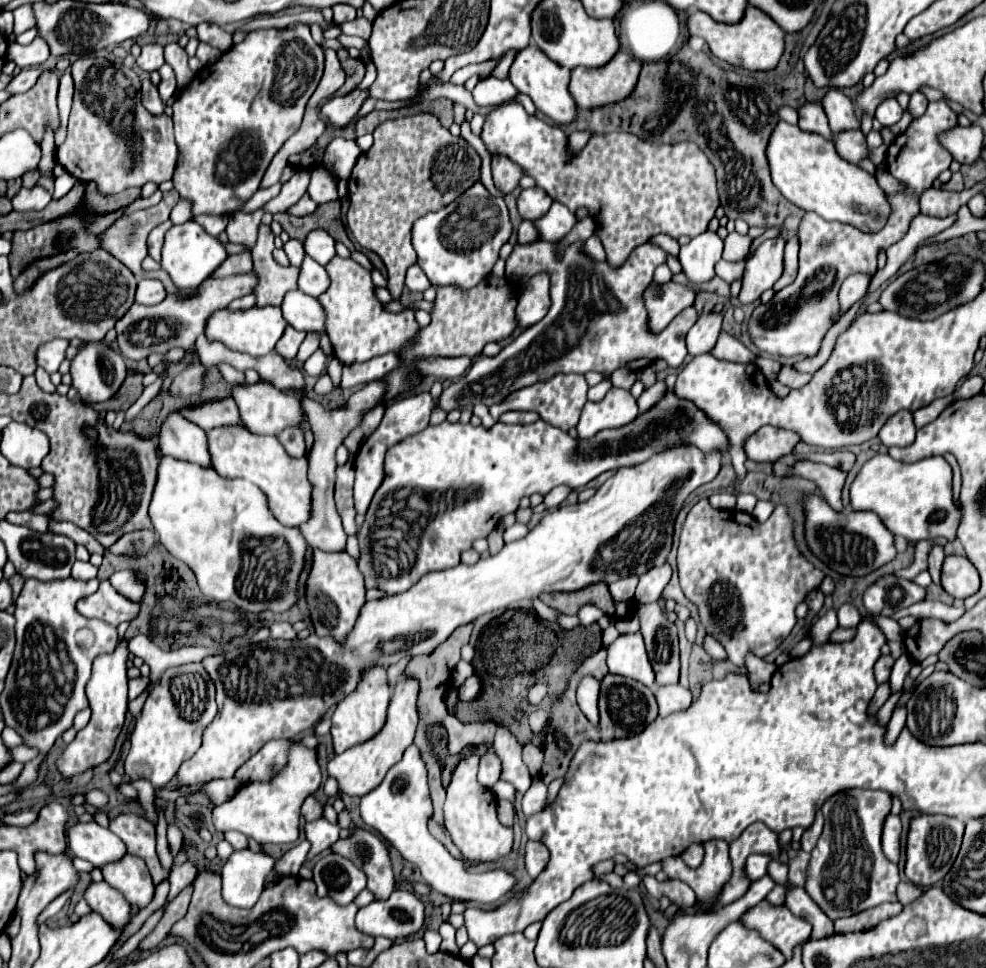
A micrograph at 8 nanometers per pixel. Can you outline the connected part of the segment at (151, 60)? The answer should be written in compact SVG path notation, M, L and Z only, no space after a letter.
M147 44L141 48L141 56L137 58L137 66L147 70L147 72L153 72L153 70L159 70L161 66L165 64L163 60L163 46L159 44Z

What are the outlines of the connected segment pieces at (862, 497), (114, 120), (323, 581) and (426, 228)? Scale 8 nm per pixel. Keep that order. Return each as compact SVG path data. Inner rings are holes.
M877 454L863 464L857 478L851 484L853 510L871 510L881 522L909 542L945 538L953 542L957 538L957 526L961 510L953 502L951 494L953 470L943 456L923 458L913 464L893 460L889 454Z
M79 58L71 64L71 70L75 80L75 94L69 114L69 128L65 142L55 150L55 160L63 164L63 168L77 180L97 182L99 190L105 194L117 194L131 186L141 188L145 182L161 184L171 180L177 162L173 124L167 114L153 116L143 108L139 76L131 68L107 58Z
M313 550L313 564L305 586L305 600L309 606L315 634L317 636L331 634L337 640L343 640L347 636L347 630L353 628L359 608L365 604L365 586L363 576L357 570L357 562L347 552Z
M475 182L451 204L417 218L411 228L411 244L417 252L417 264L435 288L447 284L473 288L479 278L491 272L499 248L509 240L511 232L513 226L503 198L491 196L481 182Z

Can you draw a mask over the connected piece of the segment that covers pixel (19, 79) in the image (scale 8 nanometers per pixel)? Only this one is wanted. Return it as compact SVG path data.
M27 68L27 70L21 70L19 76L15 76L9 84L7 84L7 90L13 92L13 94L21 94L21 92L27 92L29 88L35 86L37 78L41 76L41 68Z

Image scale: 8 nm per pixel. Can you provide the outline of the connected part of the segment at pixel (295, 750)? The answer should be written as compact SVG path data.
M291 740L287 764L265 782L243 784L233 798L213 808L213 824L219 832L237 830L253 838L257 844L289 844L299 836L299 808L303 800L317 792L321 786L321 770L313 748Z

